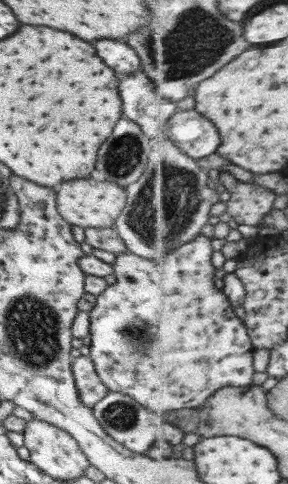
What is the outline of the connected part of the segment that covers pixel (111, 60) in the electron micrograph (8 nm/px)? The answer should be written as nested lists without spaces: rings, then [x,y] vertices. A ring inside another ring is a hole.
[[[96,40],[94,46],[96,46],[98,56],[108,66],[114,68],[118,78],[134,74],[134,70],[140,68],[140,60],[138,60],[136,52],[128,44],[120,42],[120,40],[116,40],[116,42],[114,40]]]

